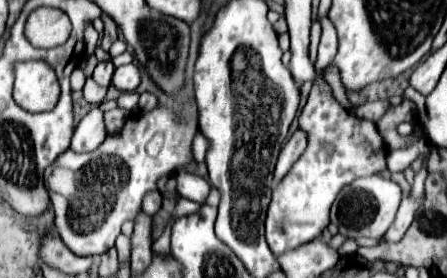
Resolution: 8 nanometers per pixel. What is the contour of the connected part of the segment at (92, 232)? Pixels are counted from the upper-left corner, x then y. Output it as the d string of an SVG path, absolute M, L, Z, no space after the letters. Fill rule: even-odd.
M185 103L179 113L173 113L165 107L155 107L149 113L143 113L139 117L129 117L123 133L117 137L107 137L95 151L91 153L75 153L67 149L61 153L51 171L55 173L55 187L49 189L51 205L55 211L55 227L63 243L81 257L101 255L109 251L115 243L115 237L121 233L121 225L127 219L135 219L137 209L141 209L141 201L147 191L157 189L157 179L165 173L175 171L175 167L181 167L189 163L191 159L191 141L197 133L197 105Z

